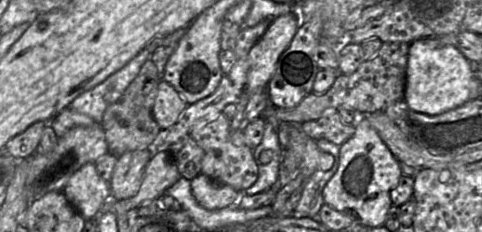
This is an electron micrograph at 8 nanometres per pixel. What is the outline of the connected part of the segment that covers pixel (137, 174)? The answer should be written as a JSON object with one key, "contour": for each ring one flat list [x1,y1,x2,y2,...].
{"contour":[[151,148,126,152,117,158,112,177,108,182,112,200,117,202,137,194,144,170,152,155]]}

